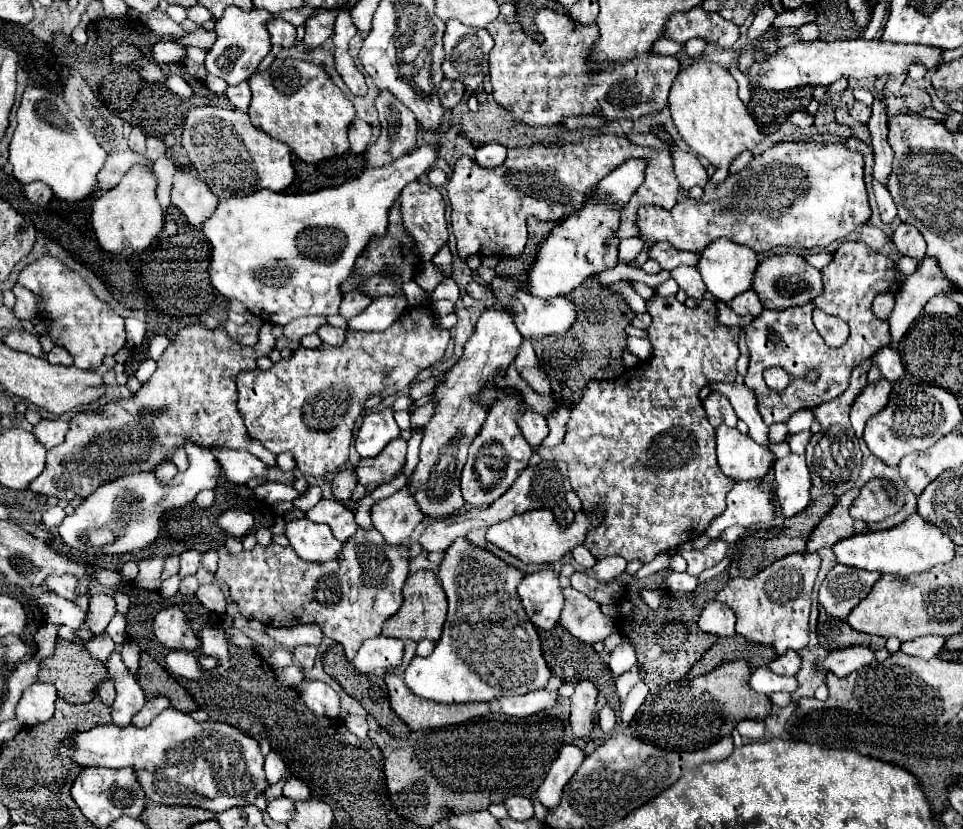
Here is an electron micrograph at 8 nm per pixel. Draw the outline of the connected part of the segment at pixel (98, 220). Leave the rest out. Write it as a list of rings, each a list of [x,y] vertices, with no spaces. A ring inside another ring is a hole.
[[[132,166],[112,190],[104,192],[92,206],[92,226],[100,246],[112,254],[132,254],[146,250],[164,226],[164,210],[156,198],[156,178],[146,166]]]

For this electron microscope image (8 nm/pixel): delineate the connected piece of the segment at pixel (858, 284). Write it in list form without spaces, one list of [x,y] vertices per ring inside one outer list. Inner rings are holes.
[[[844,242],[838,250],[834,260],[822,270],[824,278],[824,292],[812,304],[794,306],[786,310],[768,310],[754,318],[746,326],[746,344],[750,352],[750,366],[746,374],[746,386],[752,388],[758,396],[758,408],[766,422],[772,426],[776,422],[788,422],[788,418],[798,412],[800,408],[812,410],[824,402],[834,400],[848,388],[850,372],[862,360],[874,356],[880,348],[890,342],[888,324],[876,318],[870,310],[874,296],[888,292],[894,278],[898,276],[894,268],[894,260],[870,250],[862,242]],[[820,308],[826,314],[842,318],[850,326],[850,338],[844,346],[830,348],[818,334],[812,322],[812,310]],[[770,366],[782,366],[792,374],[792,382],[784,392],[770,390],[762,378],[762,372]],[[810,368],[818,368],[820,376],[816,382],[806,382],[804,374]]]

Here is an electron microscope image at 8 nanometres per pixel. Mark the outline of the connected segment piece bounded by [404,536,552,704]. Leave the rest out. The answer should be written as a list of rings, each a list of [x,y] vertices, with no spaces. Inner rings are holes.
[[[466,536],[450,544],[450,548],[444,552],[438,572],[438,580],[448,596],[450,622],[444,624],[442,638],[436,644],[434,652],[426,658],[414,656],[408,668],[404,670],[404,682],[416,696],[440,704],[468,704],[468,702],[490,704],[500,696],[522,696],[526,692],[542,690],[548,684],[552,672],[542,656],[538,630],[536,626],[530,624],[520,604],[520,596],[516,592],[524,576],[526,576],[524,572],[500,560],[492,552],[472,544]]]

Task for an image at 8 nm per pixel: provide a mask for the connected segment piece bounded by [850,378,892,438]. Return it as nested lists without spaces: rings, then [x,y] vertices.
[[[880,378],[878,382],[870,382],[860,392],[858,400],[850,408],[850,422],[852,422],[856,438],[862,438],[862,432],[864,432],[868,418],[872,418],[880,410],[884,410],[884,406],[888,404],[890,390],[892,390],[892,384],[886,378]]]

